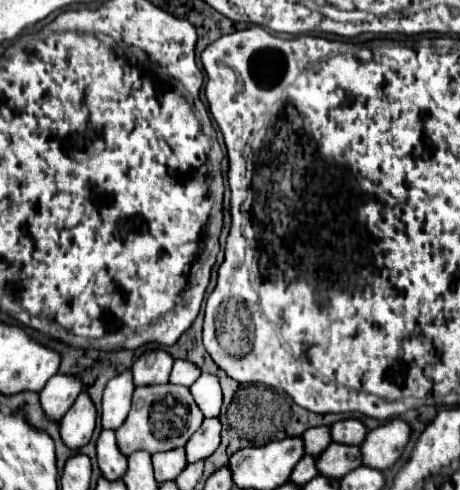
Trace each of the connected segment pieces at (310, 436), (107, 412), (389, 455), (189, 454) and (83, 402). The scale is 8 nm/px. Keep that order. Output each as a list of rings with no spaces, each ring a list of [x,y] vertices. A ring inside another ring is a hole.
[[[320,426],[320,428],[310,428],[302,434],[304,446],[306,446],[306,454],[310,456],[318,456],[332,440],[330,440],[330,428],[328,426]]]
[[[130,370],[118,374],[118,378],[112,378],[108,382],[102,396],[102,416],[100,416],[104,430],[118,430],[122,426],[122,422],[130,412],[132,392],[134,382]]]
[[[390,420],[376,430],[368,432],[366,440],[360,444],[362,466],[374,470],[390,468],[402,454],[410,438],[410,426],[402,420]]]
[[[208,418],[202,422],[202,426],[190,436],[190,440],[186,442],[184,450],[186,450],[186,462],[198,462],[198,460],[206,460],[210,454],[214,454],[214,450],[220,446],[220,420],[218,418]]]
[[[80,394],[68,414],[60,420],[60,438],[70,450],[78,450],[92,438],[96,426],[96,408],[88,394]]]

